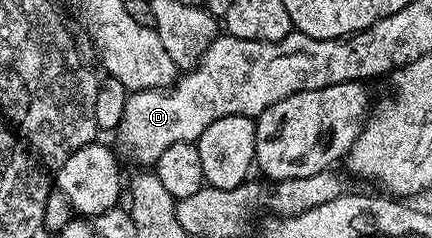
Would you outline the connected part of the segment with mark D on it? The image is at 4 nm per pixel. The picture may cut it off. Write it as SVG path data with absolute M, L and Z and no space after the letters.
M376 21L370 27L353 33L350 37L334 39L314 39L305 33L291 32L281 41L251 41L227 35L217 36L215 41L202 55L197 65L193 65L166 89L137 89L129 92L126 99L126 111L122 111L122 123L118 130L120 145L128 153L133 153L144 167L155 166L156 160L170 147L170 143L190 141L196 143L210 123L222 116L240 115L250 118L259 117L266 107L294 95L298 91L321 89L334 83L347 81L363 82L364 77L380 79L385 76L380 69L380 25Z

